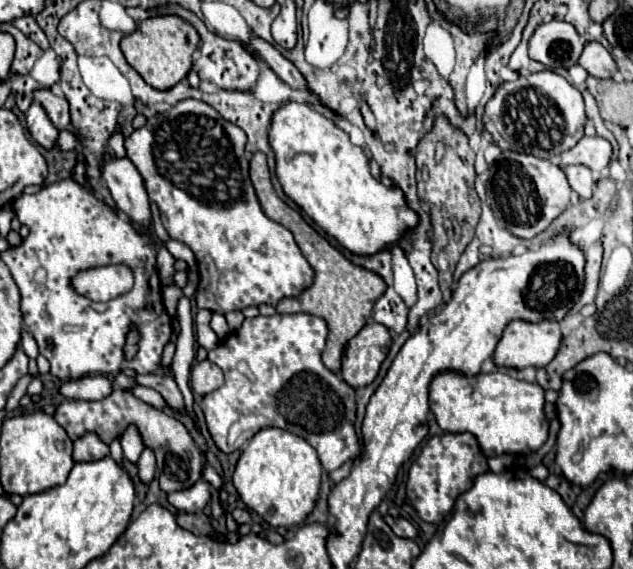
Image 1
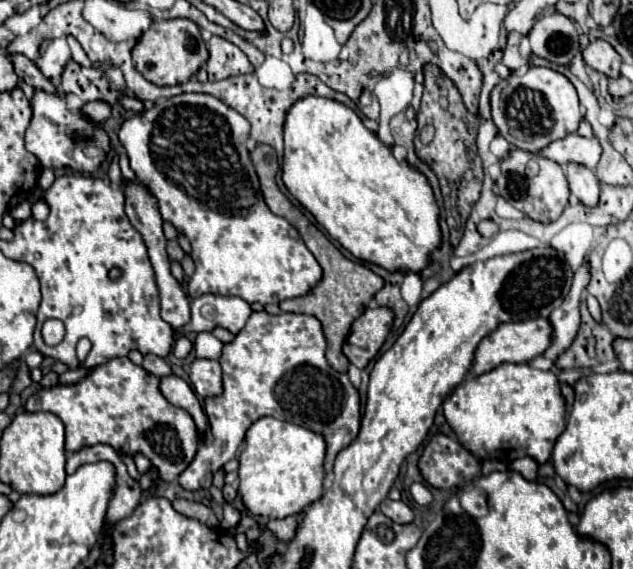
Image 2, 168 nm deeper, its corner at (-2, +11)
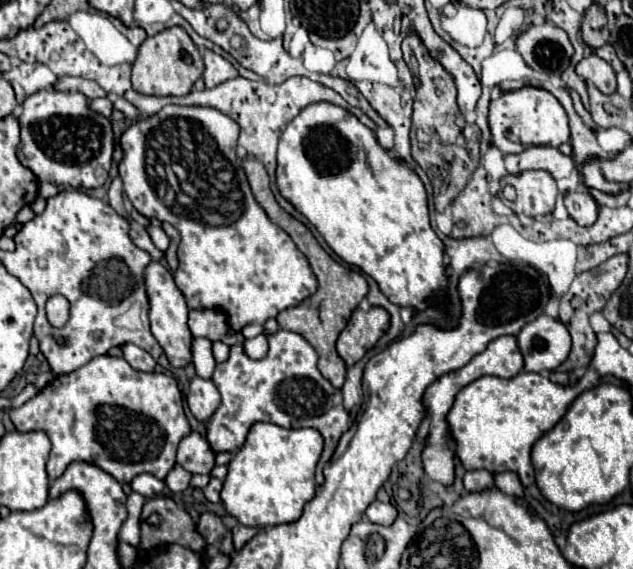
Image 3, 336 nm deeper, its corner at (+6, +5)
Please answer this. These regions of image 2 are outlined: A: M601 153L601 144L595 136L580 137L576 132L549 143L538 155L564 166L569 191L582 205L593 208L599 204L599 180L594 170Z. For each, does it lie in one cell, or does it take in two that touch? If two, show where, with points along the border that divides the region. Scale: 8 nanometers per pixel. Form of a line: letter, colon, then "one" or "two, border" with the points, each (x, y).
A: two, border (564, 166), (567, 163), (578, 163), (593, 170)

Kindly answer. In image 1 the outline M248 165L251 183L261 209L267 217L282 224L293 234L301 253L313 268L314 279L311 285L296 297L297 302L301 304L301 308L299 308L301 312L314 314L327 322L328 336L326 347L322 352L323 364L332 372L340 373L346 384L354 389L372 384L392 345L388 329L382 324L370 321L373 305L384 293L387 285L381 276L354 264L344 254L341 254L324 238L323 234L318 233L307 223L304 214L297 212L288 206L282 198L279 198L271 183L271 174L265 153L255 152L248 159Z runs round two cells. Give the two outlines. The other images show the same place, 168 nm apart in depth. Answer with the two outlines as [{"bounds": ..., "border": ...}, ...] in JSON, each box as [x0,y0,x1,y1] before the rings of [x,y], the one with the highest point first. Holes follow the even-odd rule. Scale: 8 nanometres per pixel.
[{"bounds":[248,152,387,373],"border":[[[255,152],[248,159],[248,165],[250,167],[251,183],[255,189],[257,199],[259,199],[261,209],[267,217],[278,222],[278,224],[282,224],[293,234],[301,253],[313,268],[314,279],[311,285],[296,296],[297,302],[301,304],[299,310],[306,312],[306,314],[314,314],[327,322],[328,336],[326,347],[322,352],[323,364],[332,372],[340,373],[346,344],[371,320],[373,305],[384,293],[387,285],[385,285],[381,276],[354,264],[344,254],[341,254],[324,238],[323,234],[318,233],[307,223],[304,214],[297,212],[297,210],[288,206],[282,198],[279,198],[271,183],[271,174],[269,173],[270,169],[265,153]]]},{"bounds":[340,321,392,389],"border":[[[369,321],[346,344],[340,376],[357,389],[372,384],[392,345],[391,335],[382,324]]]}]

